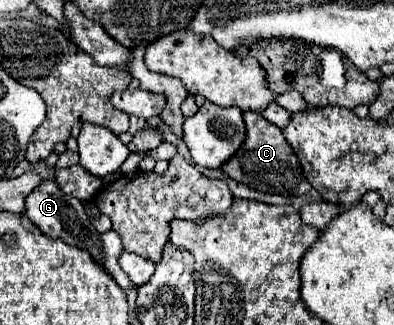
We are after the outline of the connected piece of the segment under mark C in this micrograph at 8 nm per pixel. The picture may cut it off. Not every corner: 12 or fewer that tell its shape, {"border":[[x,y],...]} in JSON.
{"border":[[243,112],[247,138],[221,170],[253,190],[311,190],[281,128]]}

